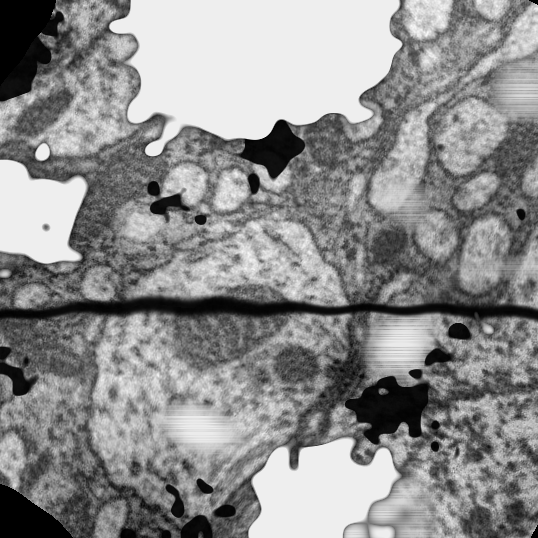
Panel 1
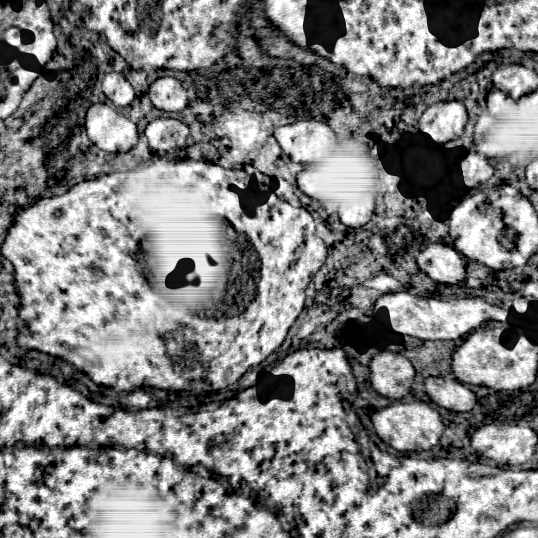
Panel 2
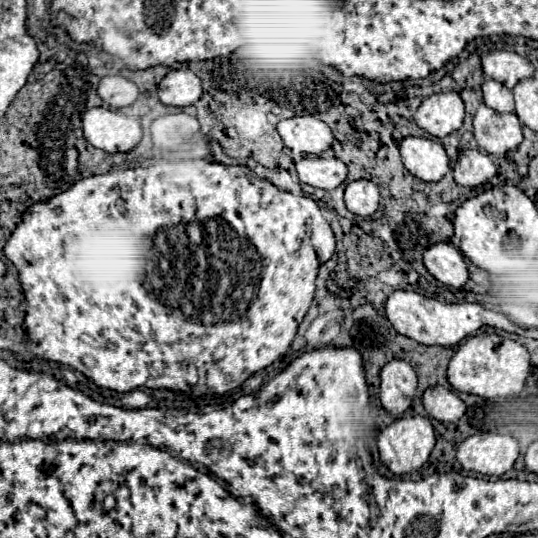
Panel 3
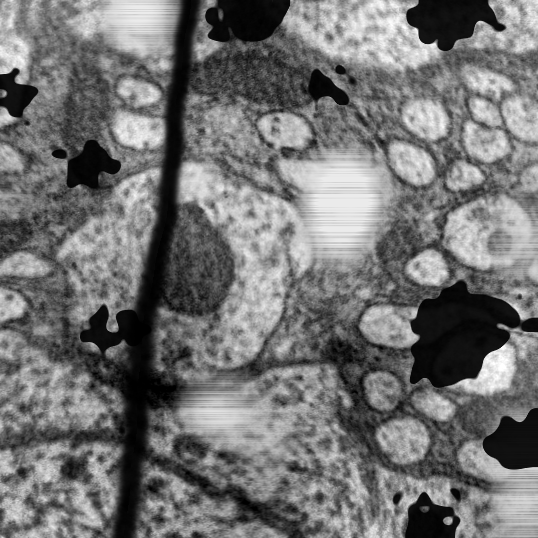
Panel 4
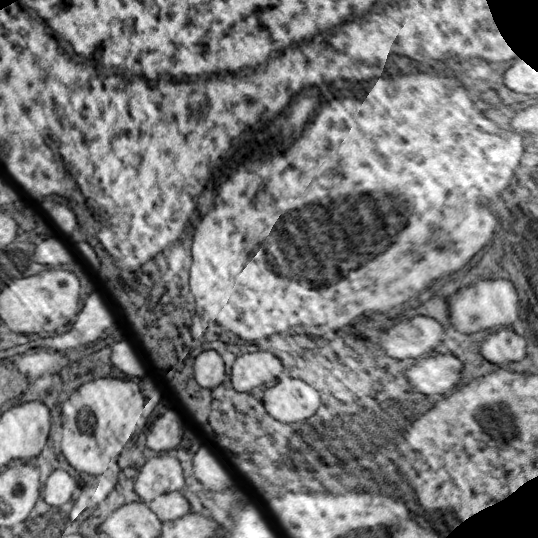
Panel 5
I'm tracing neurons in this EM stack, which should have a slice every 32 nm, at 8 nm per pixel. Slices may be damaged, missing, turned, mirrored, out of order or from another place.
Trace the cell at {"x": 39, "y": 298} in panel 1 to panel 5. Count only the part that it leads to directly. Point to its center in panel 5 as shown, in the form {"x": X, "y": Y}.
{"x": 501, "y": 347}

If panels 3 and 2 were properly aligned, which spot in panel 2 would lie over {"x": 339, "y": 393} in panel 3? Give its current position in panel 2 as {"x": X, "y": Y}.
{"x": 326, "y": 381}

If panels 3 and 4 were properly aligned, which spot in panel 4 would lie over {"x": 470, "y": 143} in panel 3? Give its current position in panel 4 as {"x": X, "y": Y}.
{"x": 460, "y": 152}

